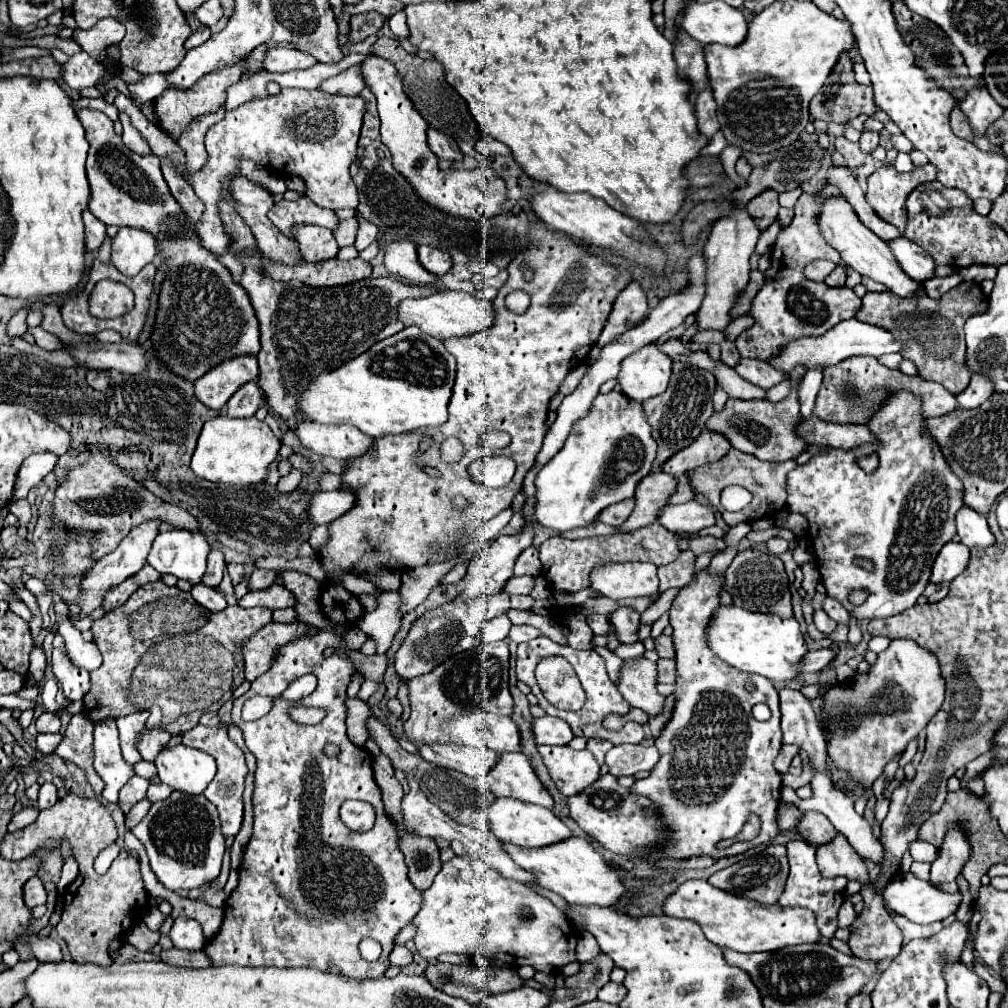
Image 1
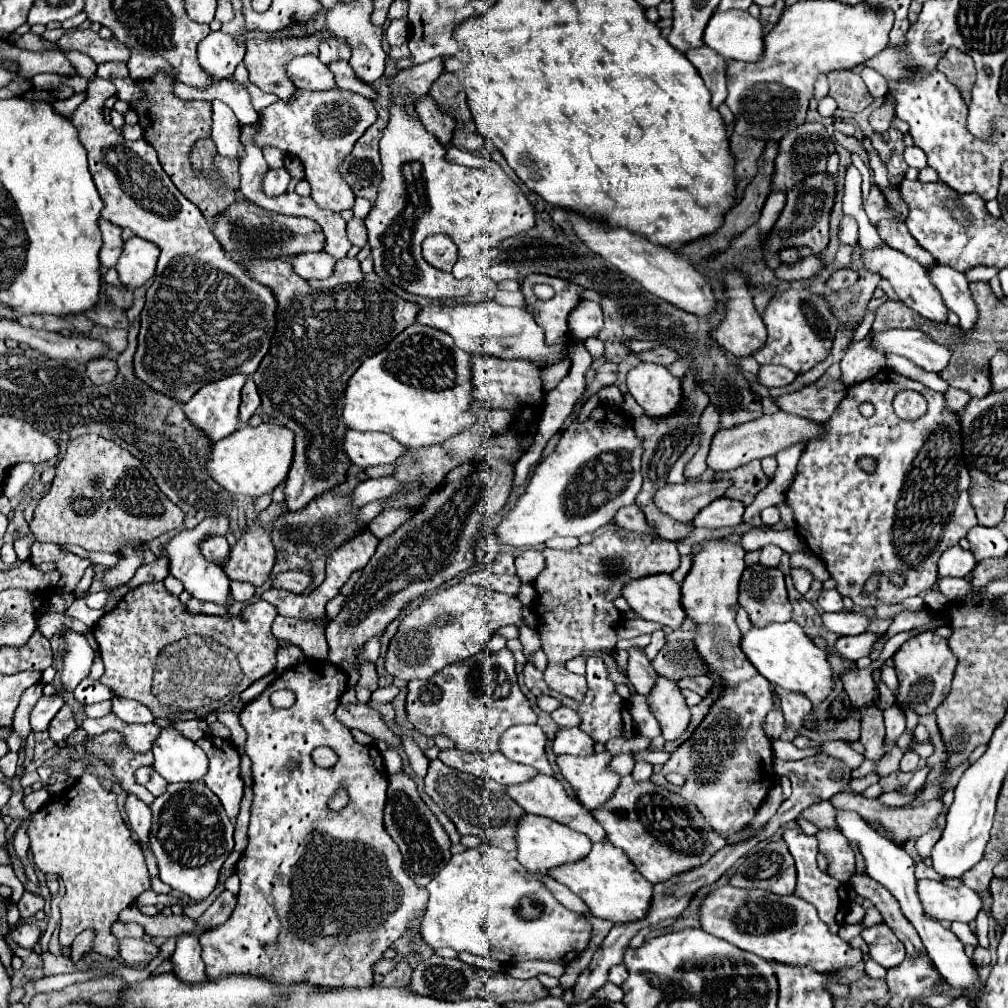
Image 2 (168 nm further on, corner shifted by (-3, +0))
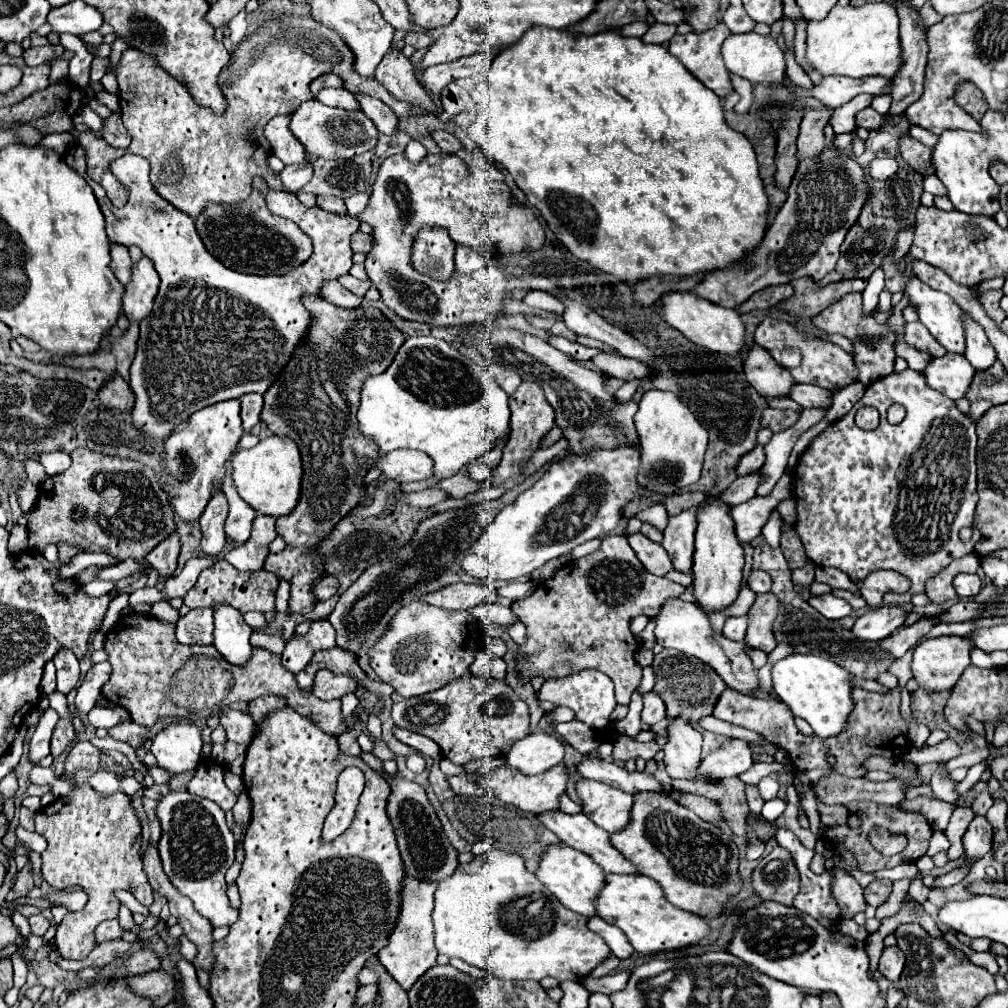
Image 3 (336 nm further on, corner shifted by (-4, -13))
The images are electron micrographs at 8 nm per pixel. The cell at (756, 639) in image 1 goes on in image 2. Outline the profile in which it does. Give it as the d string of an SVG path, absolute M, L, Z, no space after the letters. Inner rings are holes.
M794 621L788 623L772 623L768 627L756 629L752 627L742 639L742 651L748 653L752 665L772 683L786 691L802 693L810 699L814 707L818 707L834 689L834 673L828 663L828 655L818 649L802 631L802 627Z

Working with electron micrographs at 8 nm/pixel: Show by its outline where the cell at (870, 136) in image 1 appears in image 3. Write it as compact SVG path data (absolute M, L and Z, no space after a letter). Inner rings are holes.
M899 4L897 6L897 14L901 18L901 26L899 26L899 40L901 40L901 68L897 70L897 76L891 82L891 108L889 108L889 116L891 118L899 118L909 104L913 104L921 92L923 92L923 78L925 78L925 64L927 64L927 42L925 42L925 28L919 22L919 14L915 10L911 10L907 4Z

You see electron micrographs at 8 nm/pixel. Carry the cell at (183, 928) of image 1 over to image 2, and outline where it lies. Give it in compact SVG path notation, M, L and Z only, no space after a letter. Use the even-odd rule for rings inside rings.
M180 935L176 951L172 955L172 973L176 973L176 977L184 983L202 983L206 979L204 973L204 961L200 957L200 943L198 937L194 935Z

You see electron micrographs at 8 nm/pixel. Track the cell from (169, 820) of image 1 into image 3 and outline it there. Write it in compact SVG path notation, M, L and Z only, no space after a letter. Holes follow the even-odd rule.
M169 792L157 802L155 816L161 822L159 854L171 884L187 896L197 912L213 926L231 926L239 912L229 906L225 872L235 860L235 836L225 822L225 812L213 800L189 792Z

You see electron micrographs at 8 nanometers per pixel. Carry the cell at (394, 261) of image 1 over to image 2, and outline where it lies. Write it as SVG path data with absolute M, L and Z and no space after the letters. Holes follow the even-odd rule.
M434 57L434 59L430 59L430 61L426 61L426 63L422 63L422 65L416 65L416 67L412 67L412 69L402 69L394 79L392 79L392 91L394 91L394 107L392 107L392 111L390 111L390 123L388 123L388 127L386 127L386 131L384 131L384 137L380 139L380 163L382 163L382 181L380 181L380 185L378 185L378 197L376 197L376 203L372 205L372 211L368 213L368 219L366 219L366 229L368 229L368 245L370 245L370 251L372 251L372 261L374 261L374 271L376 271L376 275L378 277L382 277L384 281L390 281L392 285L396 283L398 287L402 287L404 291L408 291L408 293L412 293L412 295L420 295L420 297L426 297L426 299L430 300L438 300L444 301L447 299L454 299L456 301L462 302L460 300L465 300L465 296L470 295L475 301L475 303L480 302L482 300L490 300L488 299L488 293L496 287L496 292L498 290L497 284L489 277L488 270L491 266L491 262L499 262L500 259L504 259L504 254L499 252L499 246L504 239L508 239L508 237L514 237L514 235L518 235L518 233L524 233L524 231L530 231L530 229L534 229L536 227L536 217L534 217L534 205L526 199L526 195L522 193L522 189L518 187L518 183L514 183L506 173L504 173L504 169L498 165L498 163L494 163L492 165L492 169L470 169L470 167L464 167L464 165L456 165L456 163L448 163L446 161L446 147L438 141L438 139L434 139L434 135L432 133L428 133L428 131L424 131L424 127L418 123L418 119L414 119L414 121L410 121L410 117L406 115L406 103L408 103L408 99L412 99L412 103L416 103L416 99L420 99L420 97L424 97L428 91L430 91L430 87L432 87L432 81L436 81L440 75L442 75L442 71L444 71L444 57ZM436 233L444 233L444 235L448 235L458 247L458 259L470 259L470 275L468 277L462 277L462 279L458 279L458 277L454 277L454 273L445 273L444 271L440 271L440 269L434 269L432 265L428 265L424 259L422 259L422 255L420 255L420 243L423 240L431 235L436 235Z

